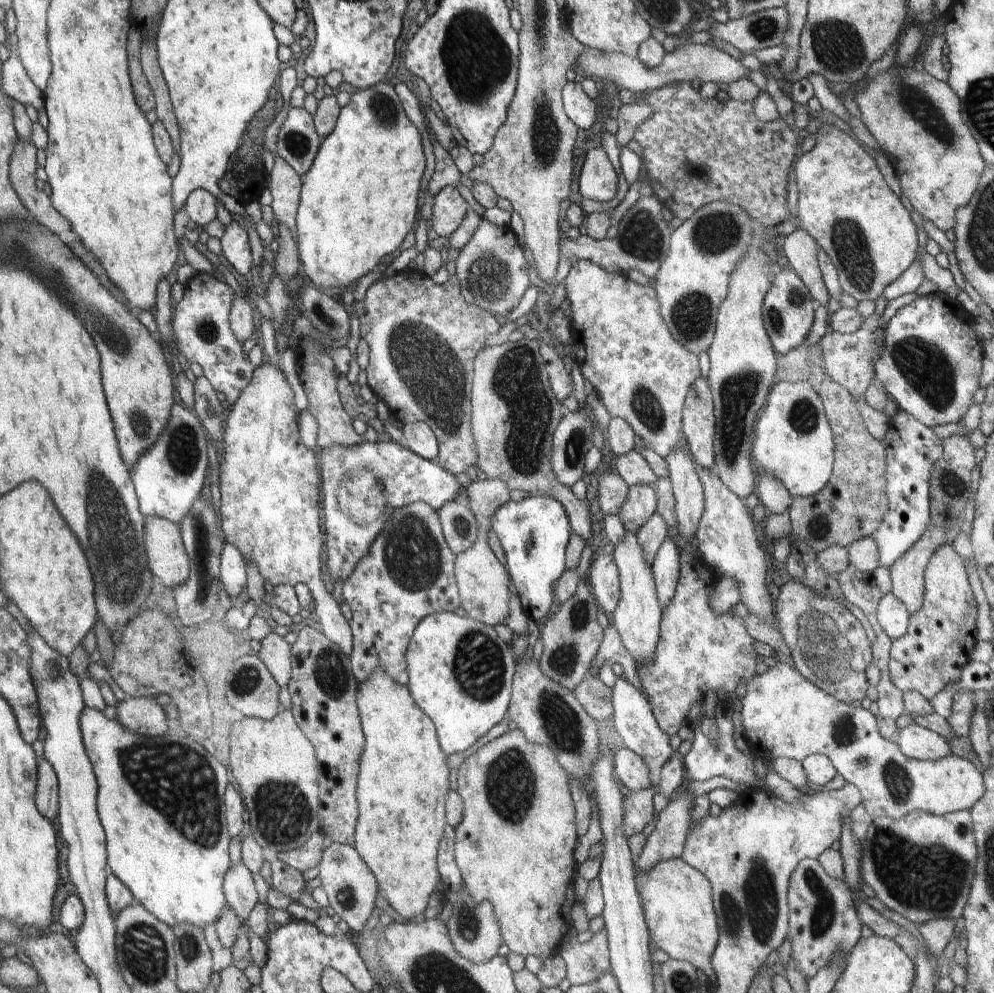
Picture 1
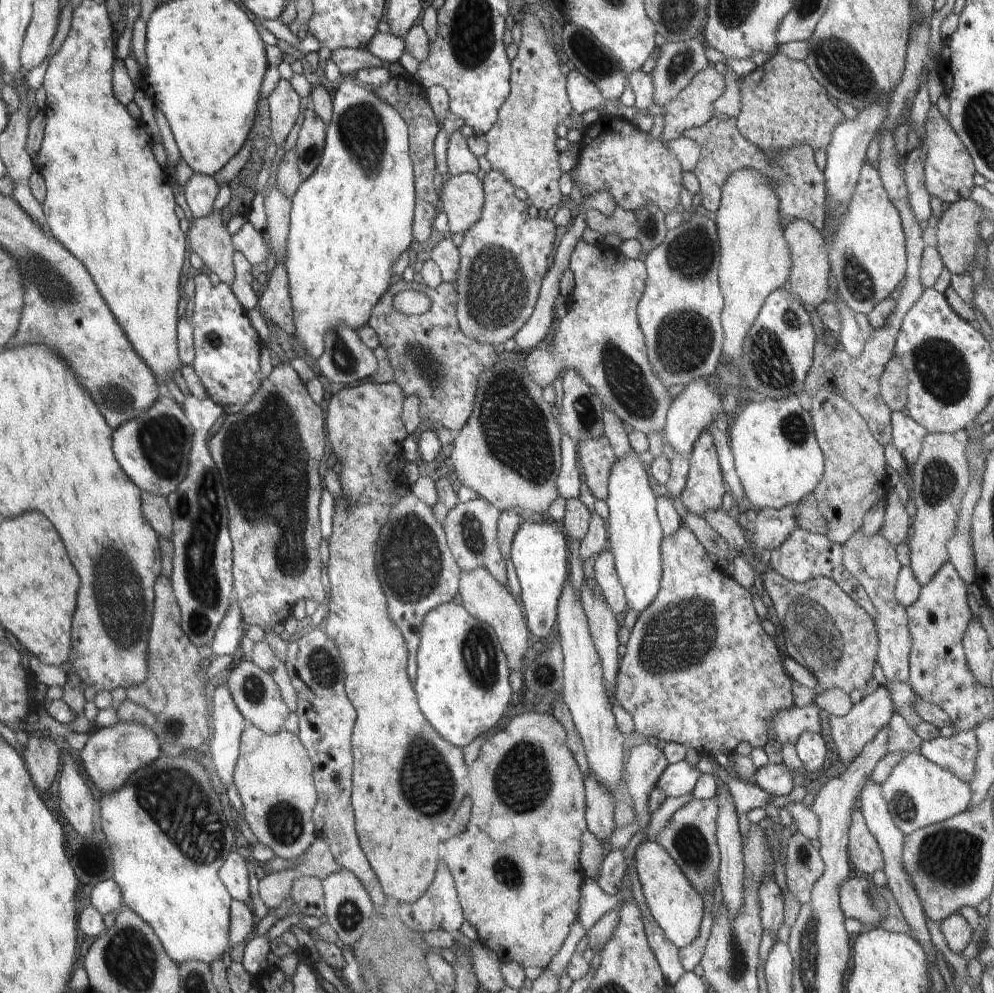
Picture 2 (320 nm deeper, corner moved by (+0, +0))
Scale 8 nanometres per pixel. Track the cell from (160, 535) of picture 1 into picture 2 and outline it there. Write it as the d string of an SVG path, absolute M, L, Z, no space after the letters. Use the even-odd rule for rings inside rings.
M141 491L141 509L156 534L170 540L173 518L168 501L163 496Z

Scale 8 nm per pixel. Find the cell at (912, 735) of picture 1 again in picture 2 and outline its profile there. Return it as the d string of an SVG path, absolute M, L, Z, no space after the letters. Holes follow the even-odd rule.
M973 729L954 733L950 738L940 736L924 741L920 750L942 770L955 774L966 784L972 782L977 761L977 740Z

